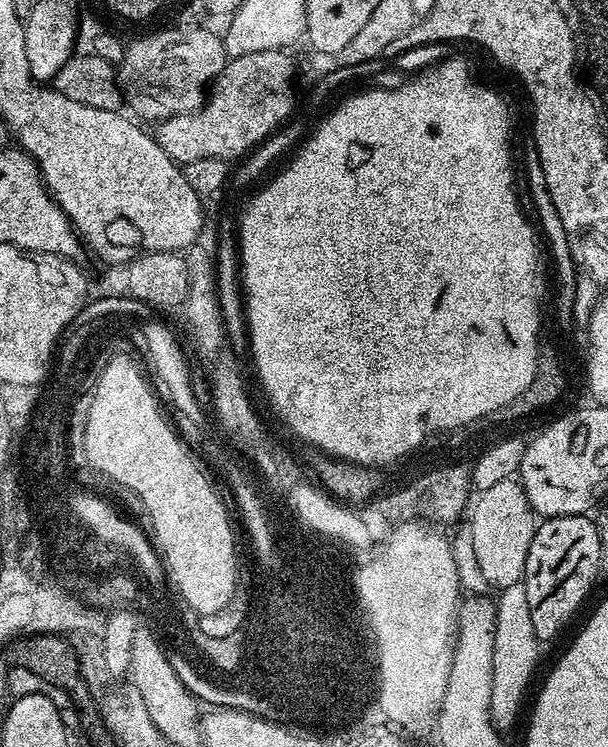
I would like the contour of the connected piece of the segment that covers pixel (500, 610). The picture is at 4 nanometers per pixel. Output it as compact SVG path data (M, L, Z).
M523 583L499 589L495 597L497 625L495 627L493 660L493 693L490 696L490 714L497 729L512 728L520 716L524 704L524 691L536 672L540 660L542 642L534 634L534 622L530 619L530 606L526 602Z

